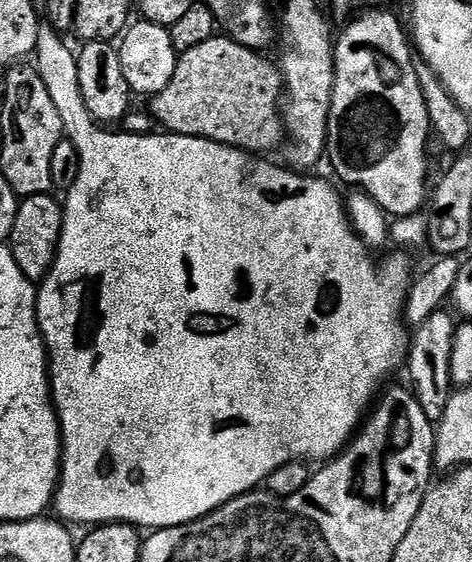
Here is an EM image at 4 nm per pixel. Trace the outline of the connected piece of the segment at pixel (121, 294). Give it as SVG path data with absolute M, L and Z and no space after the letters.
M50 24L40 25L37 44L33 55L33 65L45 80L45 88L49 91L49 96L53 96L53 104L57 107L57 113L61 116L61 124L66 141L77 148L77 156L81 156L81 168L77 168L77 180L65 192L65 201L63 208L63 227L59 237L59 247L55 253L55 263L51 266L51 271L47 273L46 278L38 283L35 296L35 315L39 321L39 331L43 337L43 342L47 346L47 365L49 367L49 377L51 380L51 401L55 404L55 414L59 417L59 432L63 440L63 461L59 467L59 484L55 488L55 497L53 499L53 510L56 510L58 517L64 523L80 522L83 528L91 528L96 524L106 524L108 522L125 522L129 526L144 528L162 528L165 526L184 526L190 522L196 522L198 518L211 514L217 508L221 508L229 500L233 500L242 494L248 494L249 491L262 487L266 483L269 472L277 472L281 464L289 464L306 460L311 464L323 464L335 457L362 427L377 395L388 385L387 377L395 369L402 367L407 360L407 348L409 345L409 326L405 321L405 311L407 308L407 291L413 285L411 278L411 266L407 263L406 253L391 254L384 262L379 262L375 266L375 258L372 247L366 246L355 233L351 226L351 219L347 217L347 207L345 205L344 195L338 194L329 183L323 178L307 178L306 173L296 172L286 165L274 166L271 162L262 162L262 157L254 153L238 150L232 146L226 146L220 142L214 142L208 138L194 138L193 136L181 136L170 132L150 132L148 134L126 134L117 132L110 134L110 129L100 128L97 121L85 106L81 96L81 88L78 86L78 60L76 51L70 50L62 42L60 31L56 30Z

